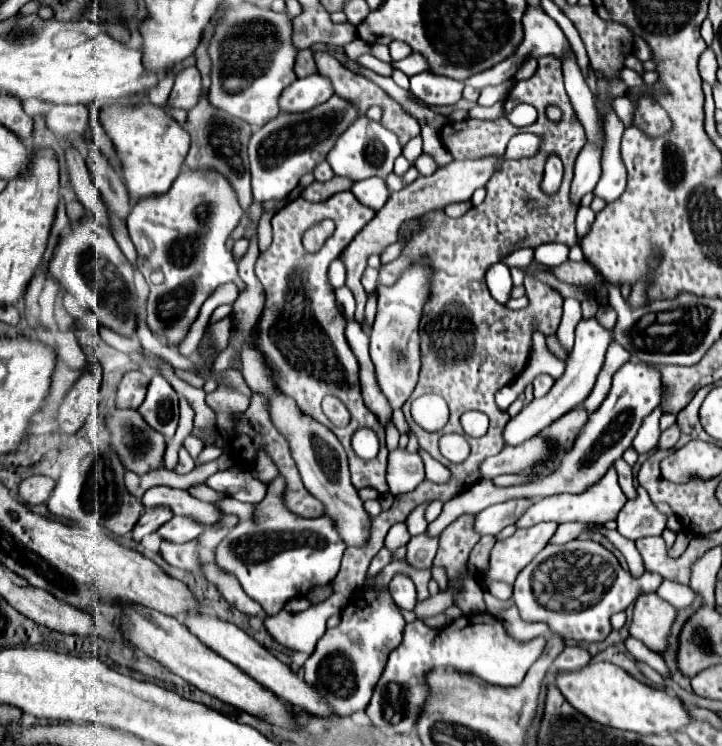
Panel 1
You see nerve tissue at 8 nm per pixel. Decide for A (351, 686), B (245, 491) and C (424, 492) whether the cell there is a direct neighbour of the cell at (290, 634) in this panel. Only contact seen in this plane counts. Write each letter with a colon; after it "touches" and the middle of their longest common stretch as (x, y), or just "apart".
A: touches (317, 641)
B: touches (273, 614)
C: touches (342, 594)

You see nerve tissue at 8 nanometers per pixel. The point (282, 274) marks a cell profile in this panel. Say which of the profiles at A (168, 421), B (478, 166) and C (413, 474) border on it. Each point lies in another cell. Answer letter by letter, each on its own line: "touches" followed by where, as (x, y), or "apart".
A: apart
B: touches (356, 235)
C: touches (385, 473)

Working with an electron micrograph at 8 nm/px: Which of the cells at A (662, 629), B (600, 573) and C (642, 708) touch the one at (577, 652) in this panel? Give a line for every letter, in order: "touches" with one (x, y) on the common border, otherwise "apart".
A: apart
B: touches (576, 643)
C: touches (574, 670)

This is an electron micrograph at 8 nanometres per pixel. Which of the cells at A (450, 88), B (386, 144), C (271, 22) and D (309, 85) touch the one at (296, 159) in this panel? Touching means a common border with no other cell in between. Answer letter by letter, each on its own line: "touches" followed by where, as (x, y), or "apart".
A: apart
B: touches (338, 137)
C: touches (266, 122)
D: touches (309, 109)

